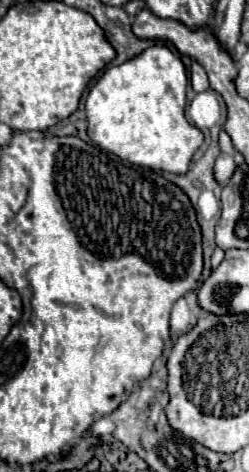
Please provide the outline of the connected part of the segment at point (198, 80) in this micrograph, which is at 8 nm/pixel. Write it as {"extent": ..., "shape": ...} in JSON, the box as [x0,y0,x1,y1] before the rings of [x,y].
{"extent":[189,62,209,92],"shape":[[[197,62],[191,64],[189,78],[191,78],[191,86],[193,86],[195,92],[203,92],[203,90],[209,88],[209,80],[207,80],[207,74],[205,74],[205,70],[203,70],[201,64],[197,64]]]}

